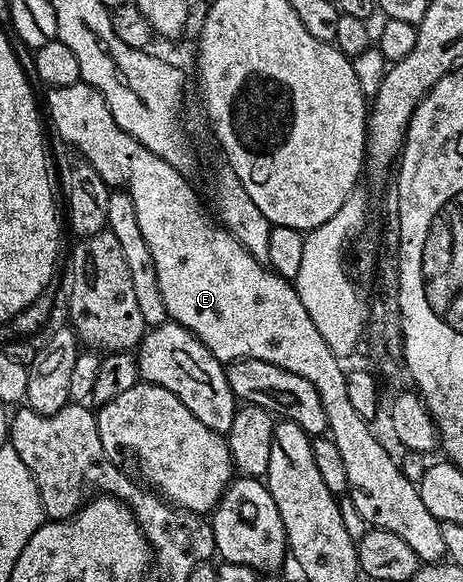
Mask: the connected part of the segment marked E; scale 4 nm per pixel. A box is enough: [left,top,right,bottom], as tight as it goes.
[47,80,446,562]

